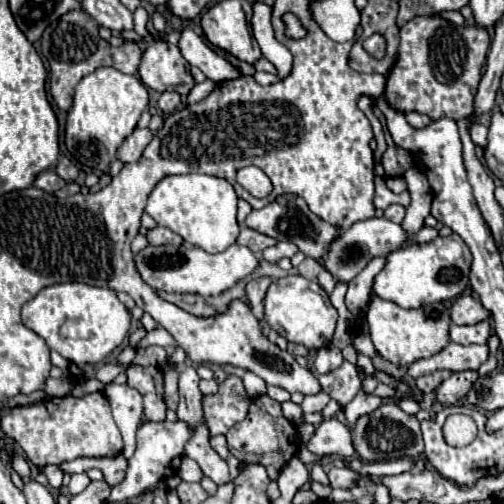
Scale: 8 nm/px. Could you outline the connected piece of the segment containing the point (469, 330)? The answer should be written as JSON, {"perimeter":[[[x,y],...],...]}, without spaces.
{"perimeter":[[[479,322],[479,324],[473,324],[473,326],[451,324],[451,330],[449,330],[451,342],[461,344],[461,346],[467,346],[467,344],[485,344],[489,334],[491,334],[489,322]]]}

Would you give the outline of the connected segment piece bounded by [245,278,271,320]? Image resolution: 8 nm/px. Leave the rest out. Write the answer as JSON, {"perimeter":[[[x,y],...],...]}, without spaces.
{"perimeter":[[[257,278],[257,280],[247,282],[247,286],[245,286],[249,304],[255,308],[255,316],[259,320],[262,320],[264,316],[263,298],[265,298],[265,292],[267,292],[269,284],[271,284],[269,278]]]}

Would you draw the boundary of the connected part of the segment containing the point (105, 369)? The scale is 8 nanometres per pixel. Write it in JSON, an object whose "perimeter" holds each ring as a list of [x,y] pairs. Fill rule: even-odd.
{"perimeter":[[[103,364],[103,366],[97,370],[95,378],[97,378],[99,382],[103,382],[103,384],[109,384],[109,382],[113,382],[113,378],[115,378],[117,374],[121,374],[121,372],[125,372],[125,370],[127,370],[127,366],[121,366],[121,364]]]}

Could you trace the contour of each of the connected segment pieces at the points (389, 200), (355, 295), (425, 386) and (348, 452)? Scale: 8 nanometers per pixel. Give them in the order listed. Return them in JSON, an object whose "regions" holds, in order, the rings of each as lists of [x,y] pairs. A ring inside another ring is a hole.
{"regions":[[[[377,176],[375,178],[375,206],[385,210],[387,206],[391,204],[401,204],[401,206],[409,206],[409,194],[403,192],[403,194],[393,194],[387,186],[385,186],[385,178]]],[[[387,256],[373,258],[369,262],[369,266],[361,274],[357,274],[357,278],[353,278],[353,282],[349,282],[349,290],[347,290],[347,296],[345,296],[345,304],[347,304],[349,312],[355,318],[365,316],[367,304],[369,304],[369,296],[371,296],[371,290],[373,290],[375,276],[385,268],[385,264],[387,264]]],[[[439,370],[437,374],[431,374],[431,376],[425,376],[425,378],[417,378],[417,390],[421,390],[423,394],[431,394],[435,392],[443,380],[447,380],[451,376],[451,372],[447,370]]],[[[329,418],[323,420],[315,434],[311,436],[311,440],[305,442],[305,448],[317,456],[327,456],[327,454],[343,454],[345,448],[345,458],[353,458],[355,456],[355,448],[351,442],[351,434],[349,428],[339,422],[337,418]],[[345,438],[345,442],[343,442]]]]}

